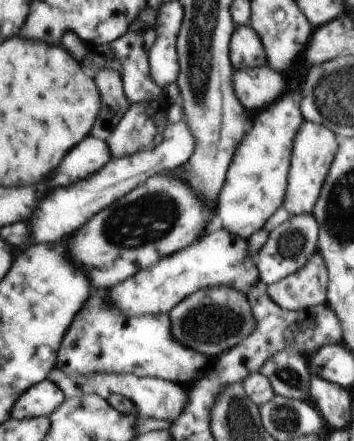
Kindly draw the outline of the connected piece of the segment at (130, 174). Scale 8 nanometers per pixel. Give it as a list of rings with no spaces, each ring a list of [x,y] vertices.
[[[184,120],[167,124],[162,136],[151,148],[120,159],[111,157],[105,166],[87,177],[87,180],[71,186],[69,190],[57,190],[57,192],[53,192],[51,198],[47,196],[39,204],[35,214],[32,214],[31,222],[29,222],[29,219],[27,220],[28,225],[31,224],[31,230],[33,230],[31,232],[31,242],[35,242],[35,244],[39,244],[39,242],[59,242],[61,238],[73,234],[91,216],[101,212],[122,196],[129,194],[149,177],[154,177],[163,170],[169,170],[169,168],[175,168],[187,162],[194,148],[194,136]]]

